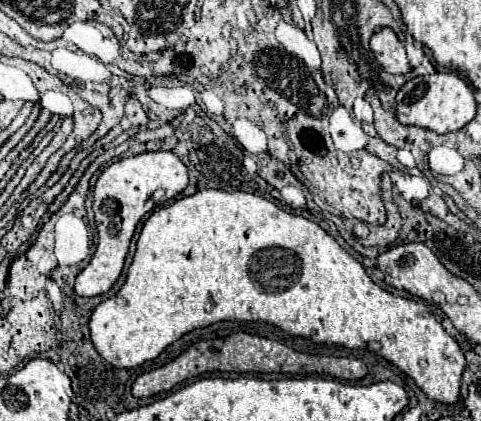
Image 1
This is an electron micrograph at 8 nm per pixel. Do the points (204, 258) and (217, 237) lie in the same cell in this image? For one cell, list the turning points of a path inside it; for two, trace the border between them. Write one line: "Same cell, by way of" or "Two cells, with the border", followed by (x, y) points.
Same cell, by way of (217, 251)

